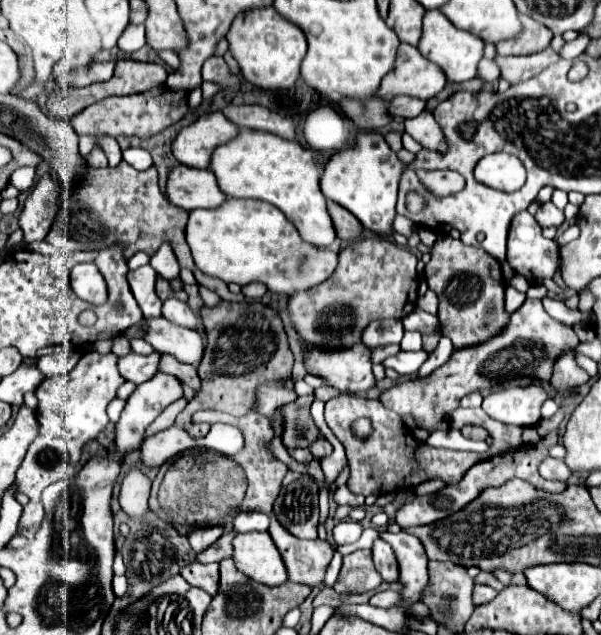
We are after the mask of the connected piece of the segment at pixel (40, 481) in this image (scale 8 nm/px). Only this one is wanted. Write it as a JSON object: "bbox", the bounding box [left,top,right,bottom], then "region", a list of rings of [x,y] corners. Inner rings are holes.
{"bbox":[17,351,125,527],"region":[[[97,351],[85,353],[75,369],[63,377],[45,379],[35,395],[37,395],[37,421],[39,435],[29,445],[29,451],[17,469],[17,487],[21,493],[29,495],[29,503],[23,507],[23,517],[19,527],[33,527],[43,521],[41,507],[41,491],[59,479],[67,479],[73,475],[73,469],[79,465],[83,447],[93,441],[109,423],[105,413],[107,403],[115,397],[115,391],[125,381],[117,371],[117,355],[107,353],[101,355]]]}

